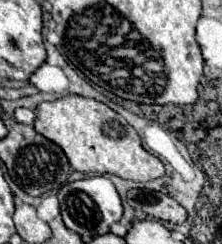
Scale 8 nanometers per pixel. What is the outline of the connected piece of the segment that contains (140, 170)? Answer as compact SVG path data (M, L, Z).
M66 95L56 101L46 101L36 109L36 123L34 129L44 135L46 139L54 141L66 153L70 165L82 173L96 173L96 175L118 175L130 181L152 181L164 175L164 163L148 153L142 147L142 141L136 129L108 105L80 97L80 95Z

